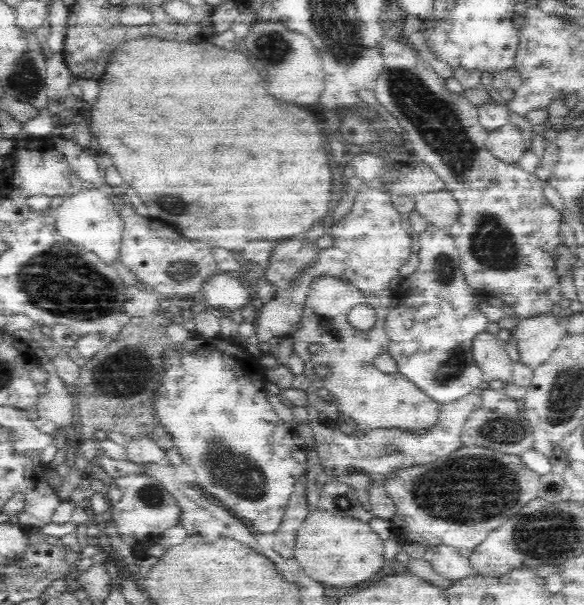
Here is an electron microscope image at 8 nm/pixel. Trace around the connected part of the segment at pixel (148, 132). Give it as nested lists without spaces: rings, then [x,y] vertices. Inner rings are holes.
[[[158,35],[130,37],[110,53],[98,87],[98,99],[88,107],[88,131],[98,149],[110,155],[112,165],[140,195],[148,213],[168,221],[184,237],[240,253],[242,243],[288,239],[308,231],[326,215],[332,175],[318,123],[308,111],[270,97],[264,77],[244,53],[222,49],[210,39],[190,43]],[[168,197],[178,199],[180,209],[160,201]]]

